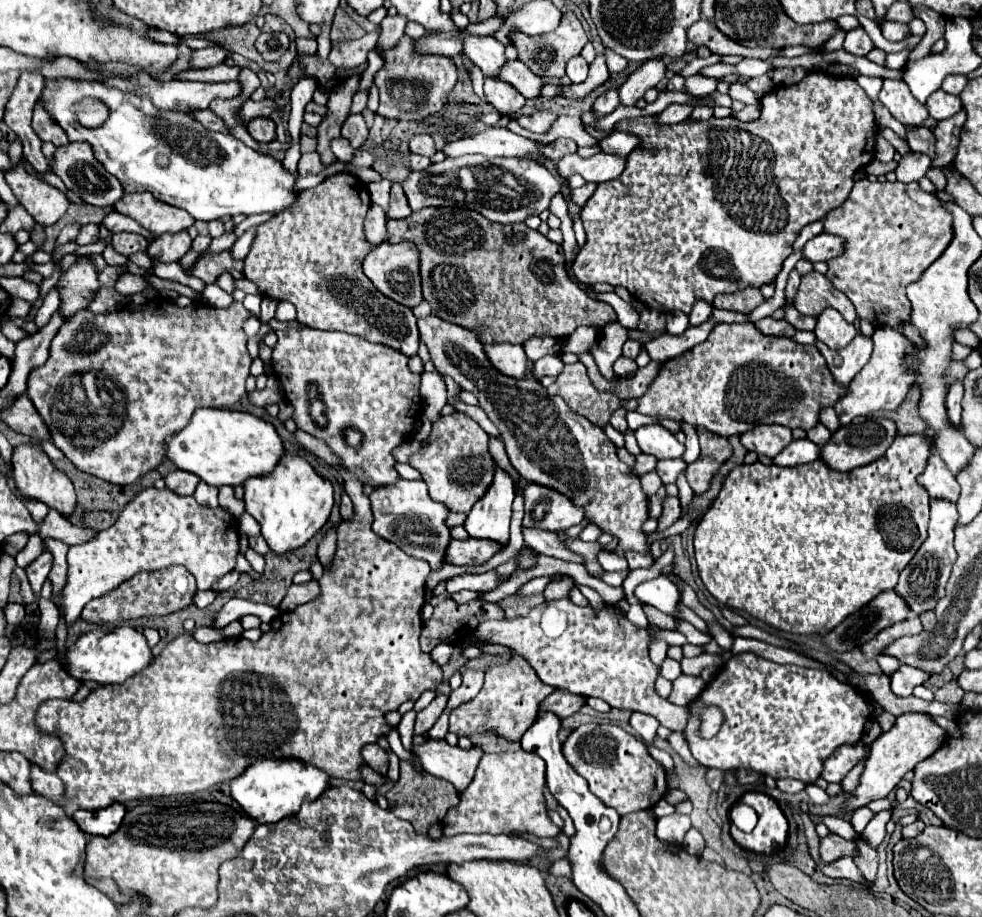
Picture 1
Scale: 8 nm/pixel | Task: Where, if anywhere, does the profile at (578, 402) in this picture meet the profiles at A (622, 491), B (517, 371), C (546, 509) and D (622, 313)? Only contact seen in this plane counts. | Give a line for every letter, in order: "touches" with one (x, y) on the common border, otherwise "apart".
A: touches (572, 409)
B: apart
C: apart
D: apart

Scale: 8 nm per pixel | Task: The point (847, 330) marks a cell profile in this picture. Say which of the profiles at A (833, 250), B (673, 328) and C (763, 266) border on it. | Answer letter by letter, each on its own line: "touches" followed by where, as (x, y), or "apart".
A: apart
B: apart
C: apart

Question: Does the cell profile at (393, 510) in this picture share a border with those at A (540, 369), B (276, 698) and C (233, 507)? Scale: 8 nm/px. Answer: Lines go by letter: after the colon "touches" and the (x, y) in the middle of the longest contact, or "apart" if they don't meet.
A: apart
B: touches (391, 541)
C: apart

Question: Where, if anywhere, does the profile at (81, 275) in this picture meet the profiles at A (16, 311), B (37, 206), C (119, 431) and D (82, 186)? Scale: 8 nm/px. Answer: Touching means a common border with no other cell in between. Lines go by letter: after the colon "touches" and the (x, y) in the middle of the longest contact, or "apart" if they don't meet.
A: apart
B: apart
C: touches (75, 313)
D: apart

